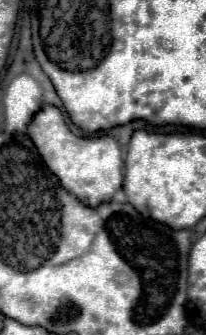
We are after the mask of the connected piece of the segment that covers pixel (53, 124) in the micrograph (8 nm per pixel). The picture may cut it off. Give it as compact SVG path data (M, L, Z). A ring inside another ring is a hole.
M45 105L33 117L33 121L29 125L29 137L35 143L37 151L41 153L43 161L47 163L47 167L59 177L59 181L63 183L63 187L69 189L71 193L75 193L85 205L97 207L103 201L111 201L113 195L115 195L115 191L121 189L121 185L123 185L123 155L121 155L121 147L119 147L119 143L117 143L115 137L109 137L109 135L101 135L101 137L79 137L79 135L75 135L67 127L67 123L63 119L63 113L55 105Z

